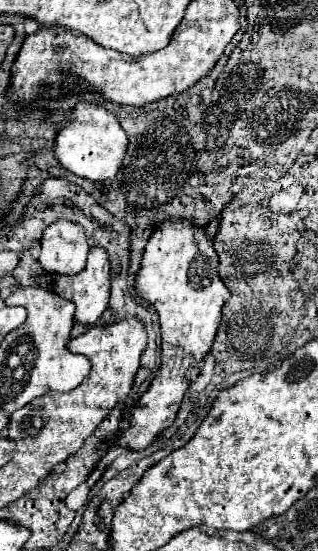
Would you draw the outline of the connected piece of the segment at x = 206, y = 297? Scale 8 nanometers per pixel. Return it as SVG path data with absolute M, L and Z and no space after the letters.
M168 220L152 234L146 244L134 288L160 316L162 334L162 364L148 390L140 396L130 412L130 428L118 432L114 446L138 452L150 446L158 434L172 426L174 416L182 404L184 392L196 380L200 362L210 352L220 312L230 298L228 288L218 276L218 254L212 246L216 234L216 220L206 230L194 230L190 222Z

